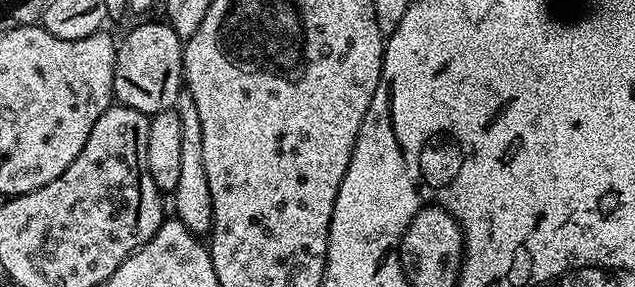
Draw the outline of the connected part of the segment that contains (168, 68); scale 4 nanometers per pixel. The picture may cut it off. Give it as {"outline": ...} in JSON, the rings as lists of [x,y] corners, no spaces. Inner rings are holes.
{"outline":[[[167,21],[144,22],[119,39],[114,64],[113,99],[146,115],[175,107],[184,81],[184,48],[181,38]]]}

